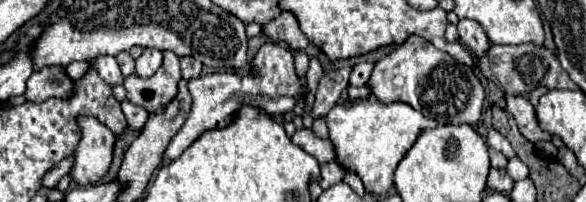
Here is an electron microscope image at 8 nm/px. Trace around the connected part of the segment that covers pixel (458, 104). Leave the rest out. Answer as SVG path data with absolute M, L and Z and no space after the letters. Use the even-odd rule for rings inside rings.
M410 35L400 47L396 47L390 55L380 59L374 65L368 85L382 103L392 101L408 103L416 111L422 111L422 115L438 119L440 125L446 123L476 125L482 115L484 89L474 71L452 59L448 53L436 49L430 41L418 35ZM416 85L418 85L418 99L416 99Z

